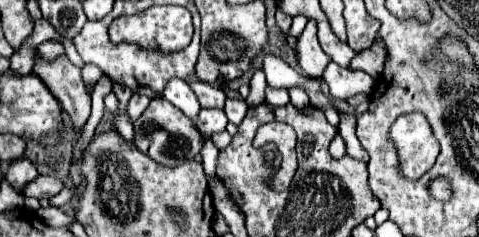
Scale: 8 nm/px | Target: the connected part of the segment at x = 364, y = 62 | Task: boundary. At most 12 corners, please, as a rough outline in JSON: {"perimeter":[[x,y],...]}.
{"perimeter":[[378,36],[370,48],[356,52],[352,70],[372,78],[384,72],[388,52]]}

